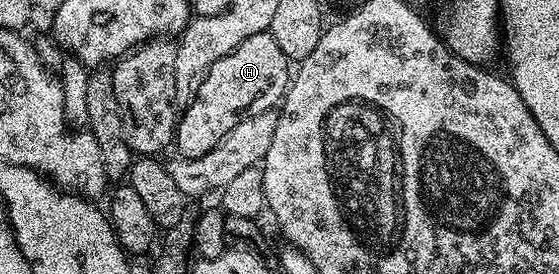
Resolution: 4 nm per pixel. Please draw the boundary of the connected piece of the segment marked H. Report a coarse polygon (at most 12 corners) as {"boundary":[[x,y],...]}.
{"boundary":[[244,38],[181,109],[176,148],[208,154],[285,97],[292,61]]}

